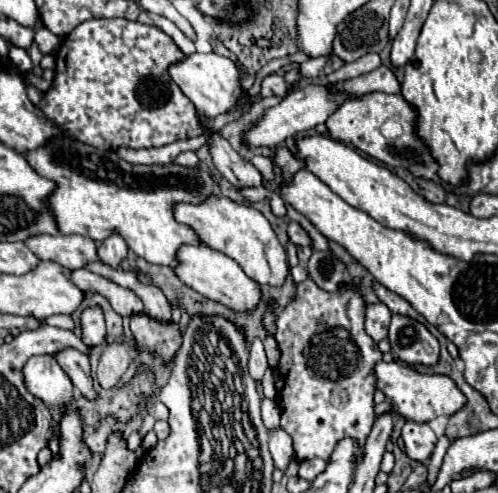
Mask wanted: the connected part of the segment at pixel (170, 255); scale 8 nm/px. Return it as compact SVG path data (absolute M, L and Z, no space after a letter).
M63 134L49 138L41 148L23 152L23 156L39 176L55 182L55 190L49 194L47 204L49 212L53 212L53 218L57 220L59 234L79 234L99 242L117 232L125 238L127 246L137 256L145 258L151 264L163 266L177 264L175 252L181 244L199 244L197 234L189 226L173 220L173 204L201 202L215 192L217 180L205 168L183 168L173 162L167 166L131 166L129 162L121 160L115 152L101 152L89 144L81 144L79 140L73 140L71 136Z

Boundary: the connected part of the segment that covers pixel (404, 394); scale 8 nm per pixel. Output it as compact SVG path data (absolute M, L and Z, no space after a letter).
M379 362L375 364L377 372L377 388L391 400L395 410L405 416L405 420L413 422L431 422L437 416L451 416L461 410L467 400L465 394L457 388L457 384L449 376L441 374L421 374L411 366L401 362Z

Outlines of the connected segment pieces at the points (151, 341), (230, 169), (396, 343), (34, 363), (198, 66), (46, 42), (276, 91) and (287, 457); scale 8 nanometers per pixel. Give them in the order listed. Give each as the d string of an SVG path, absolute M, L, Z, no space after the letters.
M135 314L131 318L131 332L137 350L155 352L163 364L169 364L173 354L181 346L181 330L175 322L159 322L147 314Z
M209 132L209 154L213 158L215 168L219 174L231 182L235 188L243 186L261 186L261 174L259 170L241 158L237 150L231 148L231 144L219 134L219 132Z
M393 314L389 326L389 342L395 356L405 364L433 366L439 360L437 338L425 328L425 324L409 316Z
M31 356L23 368L27 390L51 406L73 402L73 382L53 356Z
M215 52L209 54L189 54L185 60L169 66L171 80L181 88L181 92L195 104L195 108L213 120L217 114L225 114L235 102L241 100L245 90L239 84L239 68L233 60L217 56Z
M45 26L35 32L35 44L39 46L41 54L53 54L57 50L59 42L61 42L61 38L57 34L49 32Z
M269 74L261 82L261 96L287 96L289 84L279 74Z
M275 428L269 432L269 452L275 460L275 466L279 470L285 470L293 458L293 446L291 436L283 428Z

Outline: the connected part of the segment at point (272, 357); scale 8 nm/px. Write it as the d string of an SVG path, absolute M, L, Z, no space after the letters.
M265 338L265 352L269 356L269 366L275 368L279 364L279 348L273 338Z

